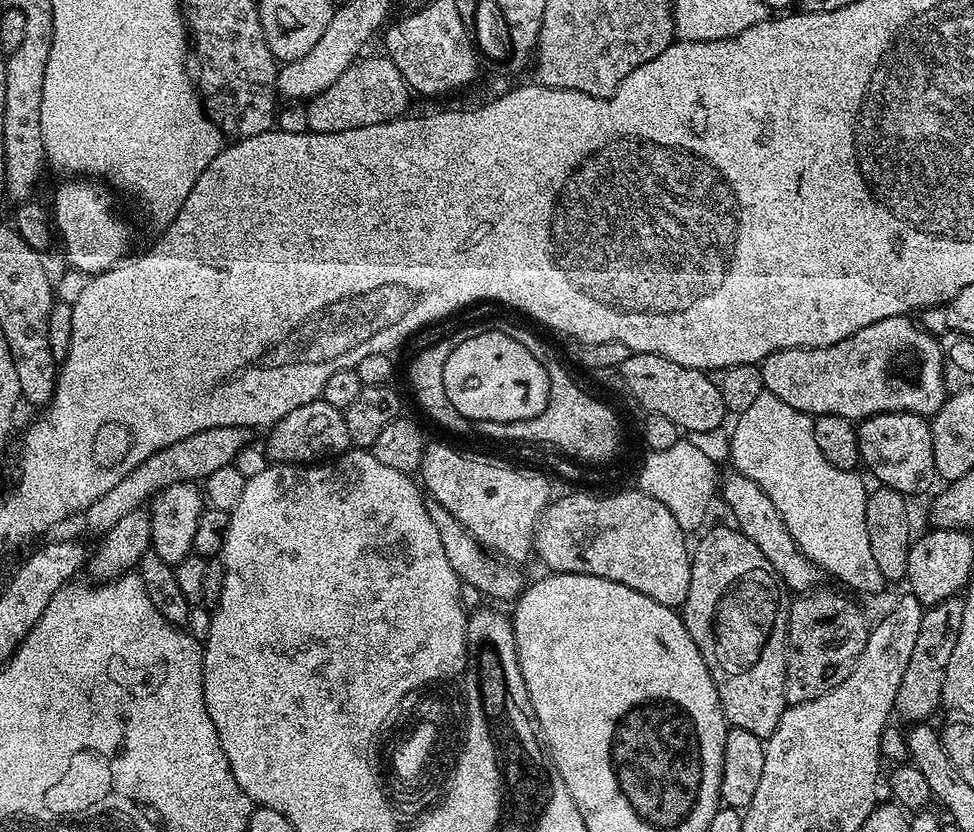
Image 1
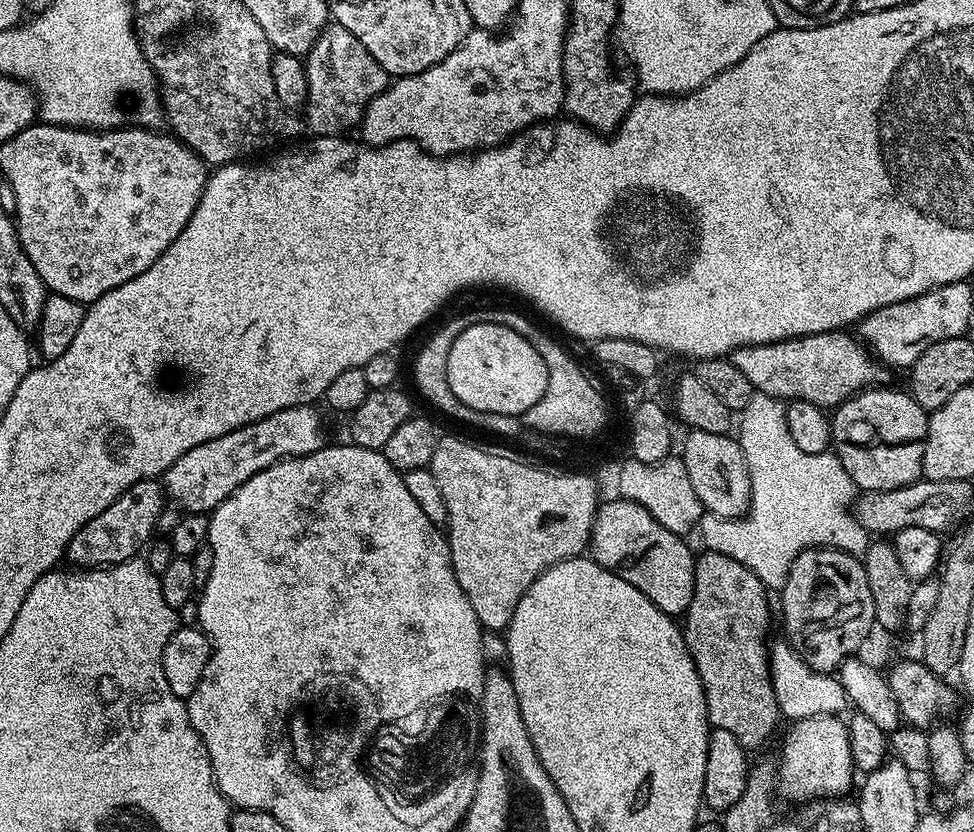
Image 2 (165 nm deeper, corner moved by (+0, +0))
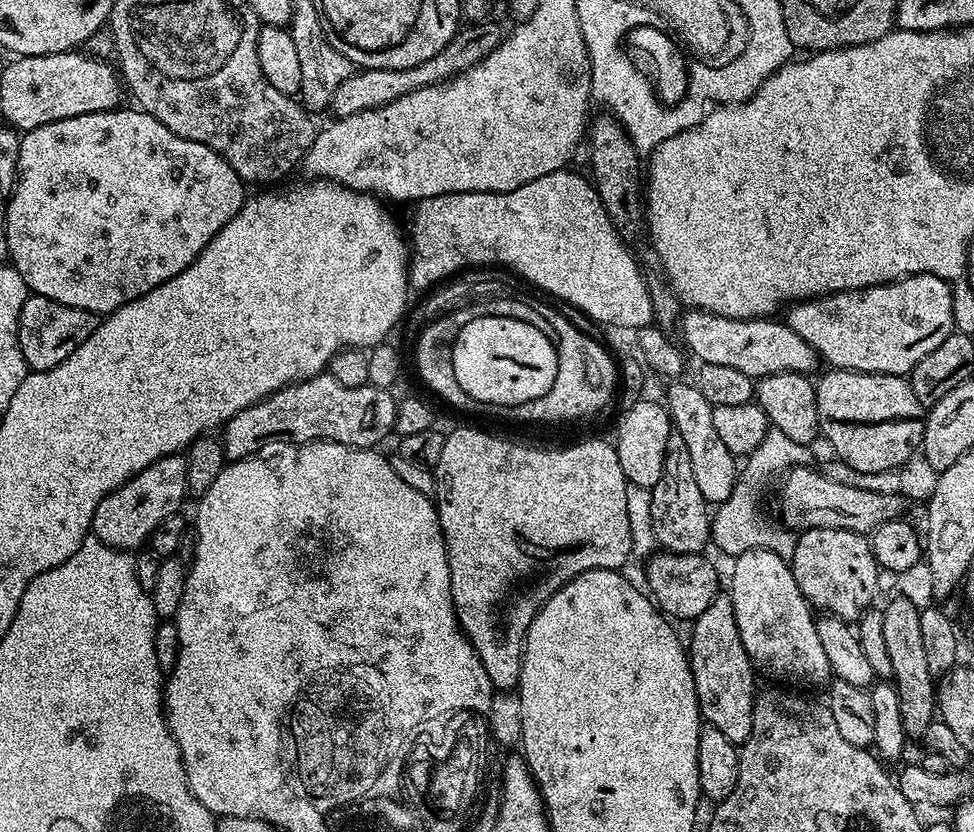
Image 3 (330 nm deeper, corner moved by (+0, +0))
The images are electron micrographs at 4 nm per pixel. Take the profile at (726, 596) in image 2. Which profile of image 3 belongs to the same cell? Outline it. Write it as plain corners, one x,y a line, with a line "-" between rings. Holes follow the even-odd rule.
718,594
702,610
697,620
691,621
692,641
687,641
688,662
692,665
692,677
696,697
700,703
700,715
713,724
730,742
743,746
752,733
754,702
758,695
757,673
753,669
746,647
739,637
738,623
735,622
734,606
728,594

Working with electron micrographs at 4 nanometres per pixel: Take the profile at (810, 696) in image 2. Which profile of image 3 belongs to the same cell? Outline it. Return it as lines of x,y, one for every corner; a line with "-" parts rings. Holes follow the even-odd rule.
751,548
735,557
732,564
728,595
734,606
739,637
753,669
780,684
827,685
832,678
832,668
819,641
811,605
798,590
787,559
768,548

